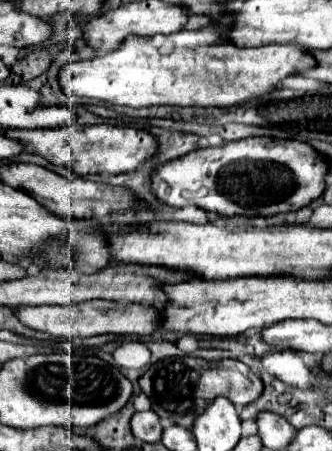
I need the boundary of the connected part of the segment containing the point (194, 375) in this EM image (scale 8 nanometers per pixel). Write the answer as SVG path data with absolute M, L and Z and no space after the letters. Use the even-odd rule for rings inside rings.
M200 357L160 359L138 379L138 385L148 395L152 411L158 413L158 417L188 429L216 395L224 395L236 405L248 405L262 393L262 379L252 373L248 365L234 359L220 359L212 363Z

